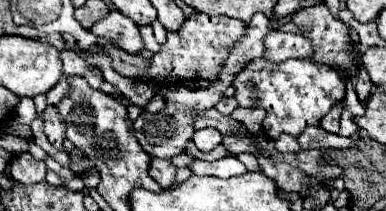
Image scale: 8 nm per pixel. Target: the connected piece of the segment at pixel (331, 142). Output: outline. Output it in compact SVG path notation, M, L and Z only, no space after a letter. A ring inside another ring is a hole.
M306 127L306 131L298 137L302 149L350 149L356 143L350 137L340 137L322 131L320 127Z

